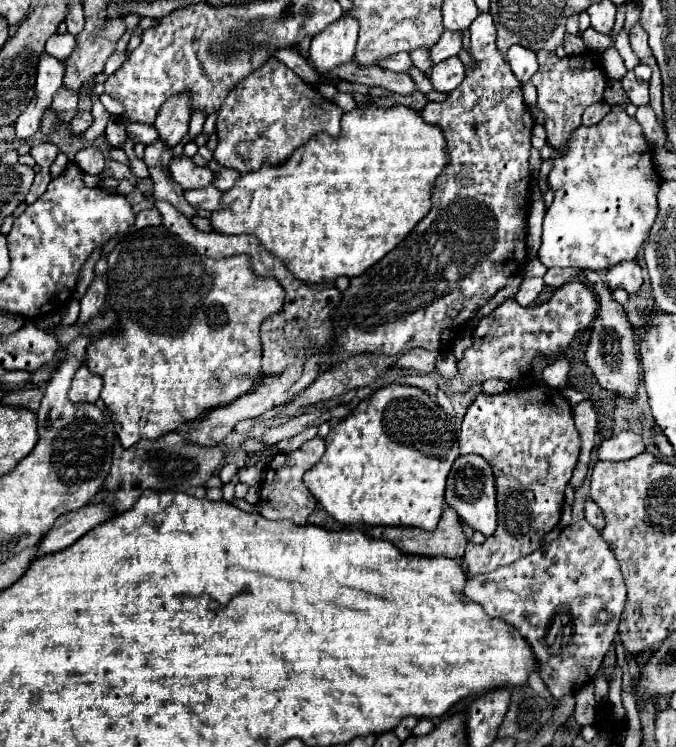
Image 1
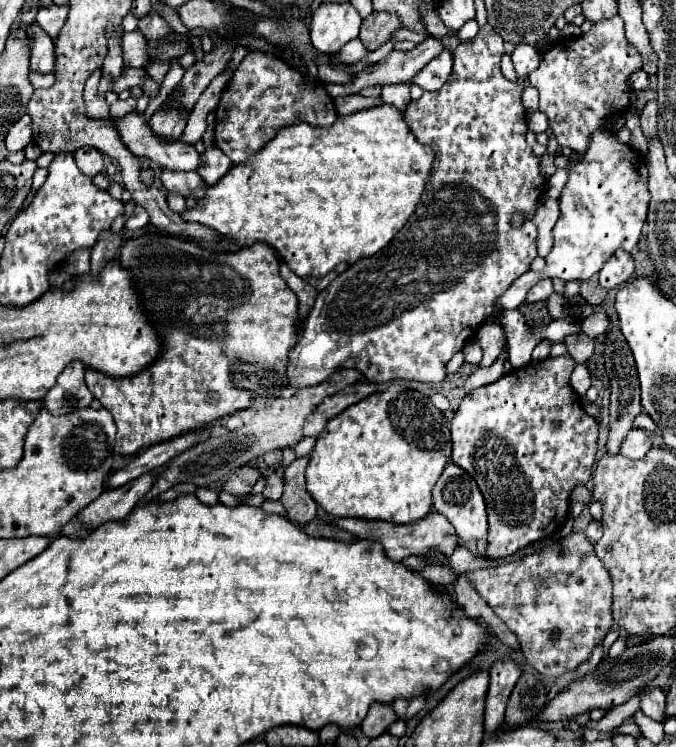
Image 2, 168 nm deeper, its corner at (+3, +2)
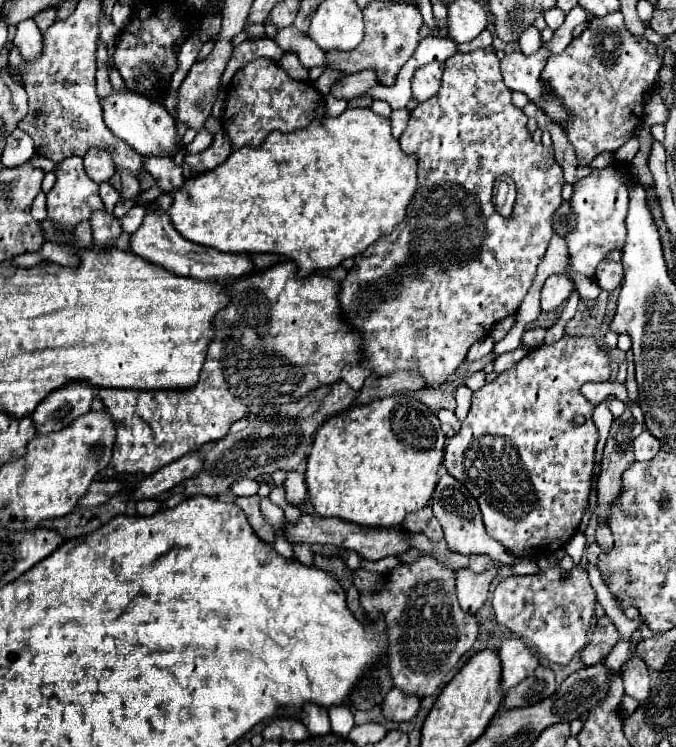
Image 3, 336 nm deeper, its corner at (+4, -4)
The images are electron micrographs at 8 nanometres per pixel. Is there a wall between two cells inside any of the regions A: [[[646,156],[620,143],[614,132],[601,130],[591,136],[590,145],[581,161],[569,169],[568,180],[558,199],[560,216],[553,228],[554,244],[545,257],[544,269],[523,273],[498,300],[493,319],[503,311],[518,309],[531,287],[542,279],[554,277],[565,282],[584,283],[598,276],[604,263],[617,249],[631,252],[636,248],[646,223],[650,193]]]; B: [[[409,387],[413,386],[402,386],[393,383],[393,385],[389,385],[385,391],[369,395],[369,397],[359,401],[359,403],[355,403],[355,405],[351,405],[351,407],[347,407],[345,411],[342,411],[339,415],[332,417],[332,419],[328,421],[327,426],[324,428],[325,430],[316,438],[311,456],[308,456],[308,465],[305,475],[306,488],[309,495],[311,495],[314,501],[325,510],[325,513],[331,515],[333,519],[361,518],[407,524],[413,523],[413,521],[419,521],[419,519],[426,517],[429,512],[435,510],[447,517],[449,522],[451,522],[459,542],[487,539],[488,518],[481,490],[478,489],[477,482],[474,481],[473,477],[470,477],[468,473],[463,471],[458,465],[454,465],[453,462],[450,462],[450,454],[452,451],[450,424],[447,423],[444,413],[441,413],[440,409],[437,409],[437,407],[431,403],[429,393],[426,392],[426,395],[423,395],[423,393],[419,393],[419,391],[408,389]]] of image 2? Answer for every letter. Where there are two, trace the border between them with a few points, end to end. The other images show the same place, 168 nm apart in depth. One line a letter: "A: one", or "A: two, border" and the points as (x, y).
A: one
B: two, border (449, 462), (442, 469), (432, 488), (431, 507), (433, 509)

